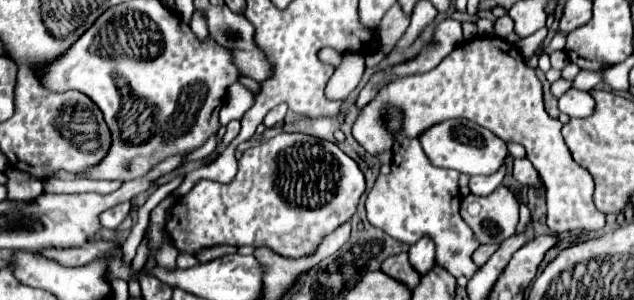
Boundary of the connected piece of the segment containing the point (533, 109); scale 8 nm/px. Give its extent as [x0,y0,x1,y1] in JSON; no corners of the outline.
[352,36,604,234]

